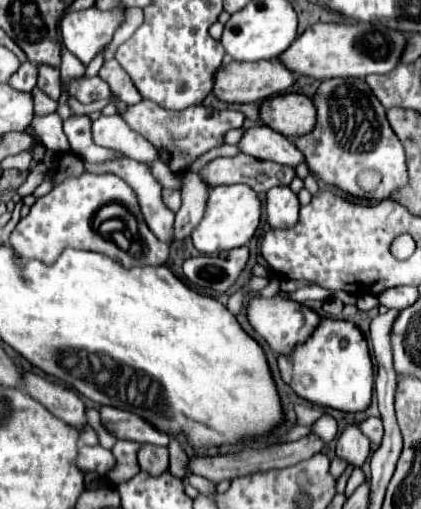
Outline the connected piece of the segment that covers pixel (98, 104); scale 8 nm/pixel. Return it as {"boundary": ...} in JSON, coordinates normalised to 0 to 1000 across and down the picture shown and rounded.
{"boundary":[[[164,193],[162,206],[173,224],[214,226],[228,218],[240,218],[242,212],[247,212],[247,208],[257,206],[264,200],[266,198],[261,194],[252,194],[252,196],[226,198],[216,204],[202,206],[185,200],[178,193]]]}

